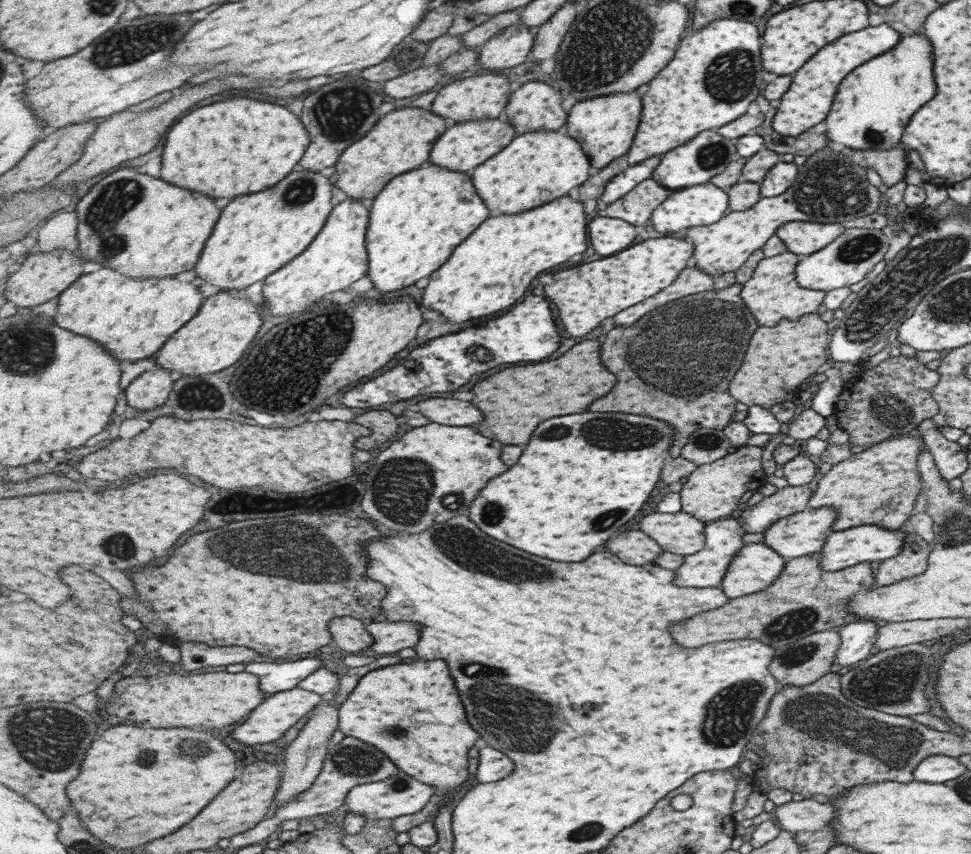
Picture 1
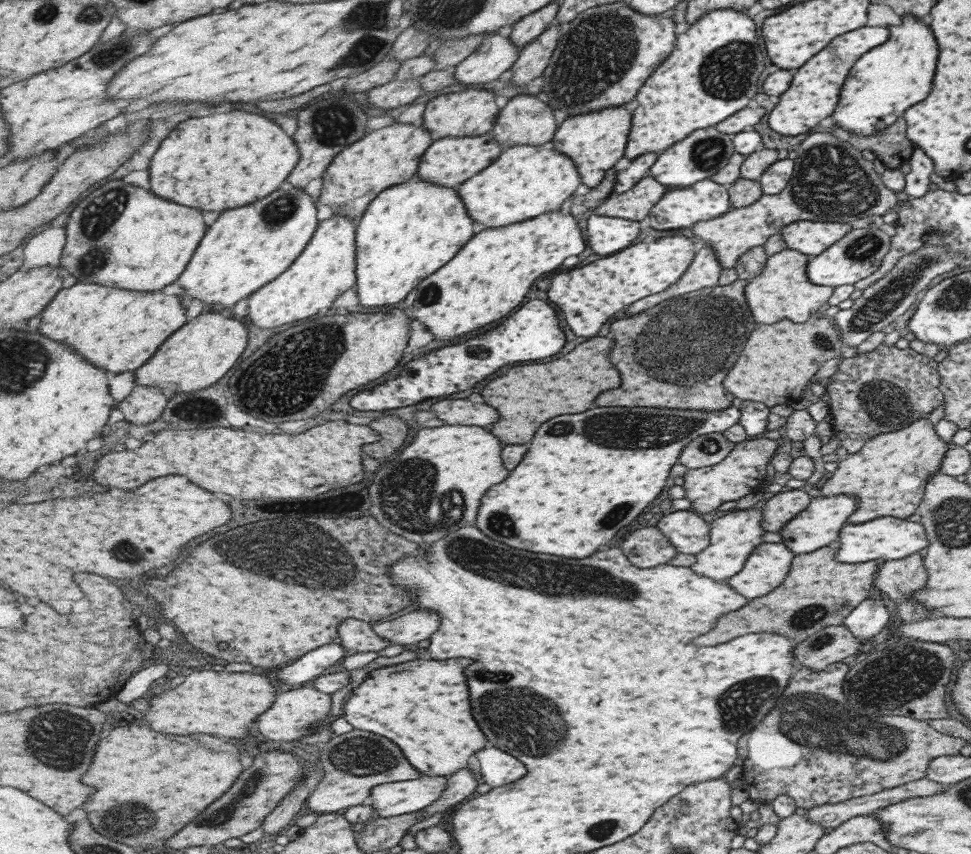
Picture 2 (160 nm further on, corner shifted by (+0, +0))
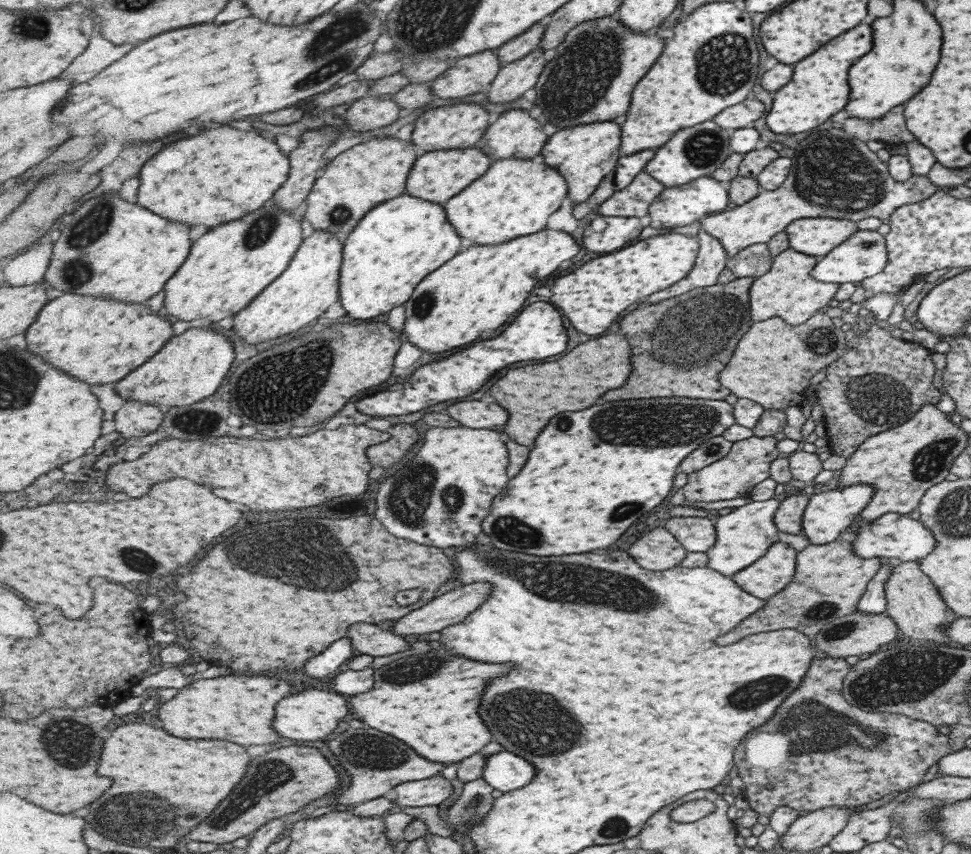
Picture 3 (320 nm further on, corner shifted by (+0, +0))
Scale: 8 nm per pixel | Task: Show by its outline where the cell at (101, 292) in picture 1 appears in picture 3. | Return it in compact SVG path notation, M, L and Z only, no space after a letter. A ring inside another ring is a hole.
M69 293L49 301L25 335L33 354L43 356L44 360L55 364L63 372L69 372L87 384L111 384L123 380L152 359L173 338L172 324L173 321L161 310L151 314L151 310L145 308L142 302L133 304L101 296Z

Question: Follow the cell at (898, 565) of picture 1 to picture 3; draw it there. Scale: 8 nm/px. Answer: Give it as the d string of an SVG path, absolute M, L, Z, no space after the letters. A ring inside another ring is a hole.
M918 561L896 562L892 567L892 573L884 584L885 614L896 624L898 631L905 638L917 640L917 642L929 641L951 642L944 635L946 624L953 622L955 614L949 612L949 608L943 604L939 594L935 592L935 587L931 584L929 577L920 571Z

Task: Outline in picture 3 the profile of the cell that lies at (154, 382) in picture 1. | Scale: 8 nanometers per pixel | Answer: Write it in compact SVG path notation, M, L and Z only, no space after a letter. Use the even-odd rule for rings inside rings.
M129 400L115 415L116 430L124 438L143 438L159 430L165 412L156 404Z

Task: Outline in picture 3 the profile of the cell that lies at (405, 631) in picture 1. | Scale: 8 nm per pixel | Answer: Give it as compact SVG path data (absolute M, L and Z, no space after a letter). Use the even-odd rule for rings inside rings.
M471 583L464 587L451 589L423 606L423 608L417 608L400 620L388 624L387 627L394 633L412 640L413 634L417 635L417 639L420 639L425 638L431 632L441 633L445 628L463 622L469 615L477 611L477 608L480 608L483 602L487 602L491 592L493 592L493 584L489 583Z

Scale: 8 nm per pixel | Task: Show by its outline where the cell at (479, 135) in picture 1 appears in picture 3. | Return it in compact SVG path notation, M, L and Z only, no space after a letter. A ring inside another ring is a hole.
M476 146L426 152L416 162L416 166L409 175L406 193L412 193L413 196L419 196L423 200L432 200L444 205L463 192L470 184L479 180L492 167L492 164L493 160L488 157L488 153Z

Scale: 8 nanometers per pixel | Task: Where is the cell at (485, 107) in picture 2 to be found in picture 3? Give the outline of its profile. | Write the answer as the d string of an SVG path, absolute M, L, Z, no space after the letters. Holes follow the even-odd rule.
M457 103L435 107L425 111L416 121L412 143L425 152L437 149L461 149L475 147L489 128L489 112L475 103Z

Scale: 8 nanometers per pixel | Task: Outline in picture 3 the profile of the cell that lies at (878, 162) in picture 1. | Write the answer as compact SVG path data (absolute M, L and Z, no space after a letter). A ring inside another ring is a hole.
M902 105L890 108L877 120L861 120L847 118L843 122L843 131L855 139L878 140L884 144L898 145L913 140L913 135L907 131L903 122Z

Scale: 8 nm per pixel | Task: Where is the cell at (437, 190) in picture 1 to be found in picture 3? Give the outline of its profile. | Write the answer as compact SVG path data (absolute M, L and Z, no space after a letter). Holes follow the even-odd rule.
M404 193L379 204L364 216L356 230L348 236L344 246L344 265L340 284L340 304L358 321L378 320L381 315L403 306L412 298L416 287L426 276L449 263L462 249L465 240L448 219L447 208L432 200L423 200L412 193Z

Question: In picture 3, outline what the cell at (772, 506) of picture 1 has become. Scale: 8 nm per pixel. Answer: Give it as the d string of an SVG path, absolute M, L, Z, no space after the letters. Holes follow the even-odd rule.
M789 492L780 497L780 507L777 507L774 519L778 532L801 534L802 514L808 498L809 493L794 495Z

